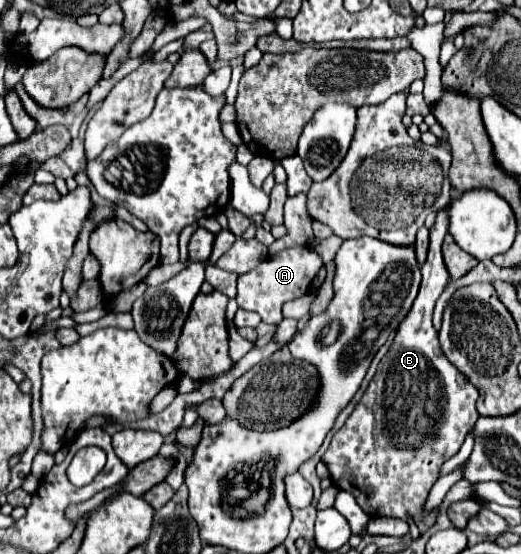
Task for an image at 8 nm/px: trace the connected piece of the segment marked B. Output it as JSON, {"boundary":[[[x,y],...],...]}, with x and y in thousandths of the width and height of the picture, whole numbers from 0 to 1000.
{"boundary":[[[858,381],[839,384],[839,403],[827,413],[827,442],[816,478],[808,482],[812,507],[804,532],[762,594],[754,623],[747,626],[743,641],[731,648],[720,681],[712,684],[704,706],[697,709],[693,724],[681,731],[678,745],[666,753],[662,767],[639,785],[631,810],[616,825],[616,832],[631,847],[631,861],[643,879],[678,890],[689,915],[708,933],[754,933],[781,940],[785,933],[797,940],[808,962],[816,962],[839,937],[839,919],[816,922],[820,894],[831,872],[846,861],[846,843],[858,829],[881,818],[900,774],[912,771],[919,745],[912,738],[912,724],[919,717],[916,702],[904,699],[893,677],[885,677],[850,641],[839,597],[827,583],[831,554],[843,532],[854,525],[862,511],[858,482],[846,464],[846,439],[858,424]]]}

